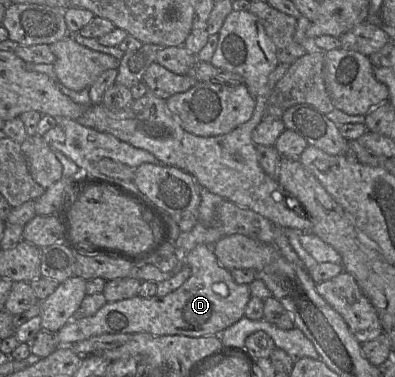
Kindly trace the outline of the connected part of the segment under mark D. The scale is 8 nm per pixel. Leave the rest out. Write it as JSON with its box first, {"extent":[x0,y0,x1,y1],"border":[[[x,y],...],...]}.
{"extent":[53,246,252,347],"border":[[[196,246],[184,255],[183,264],[190,269],[190,277],[175,291],[163,297],[135,296],[107,302],[90,317],[72,318],[53,333],[57,347],[102,334],[149,333],[158,336],[204,337],[216,335],[244,317],[246,305],[252,297],[249,286],[234,281],[231,272],[218,262],[212,246]]]}

